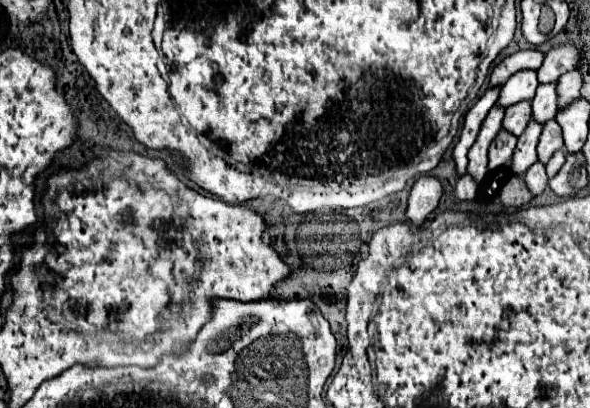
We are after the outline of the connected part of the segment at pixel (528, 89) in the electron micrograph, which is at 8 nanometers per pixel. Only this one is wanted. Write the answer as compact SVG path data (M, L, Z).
M524 69L522 73L514 73L514 77L510 77L510 81L506 81L506 85L502 87L498 103L502 107L508 107L508 105L514 105L524 99L534 99L534 93L538 87L536 75L538 75L538 71L534 71L534 69Z

